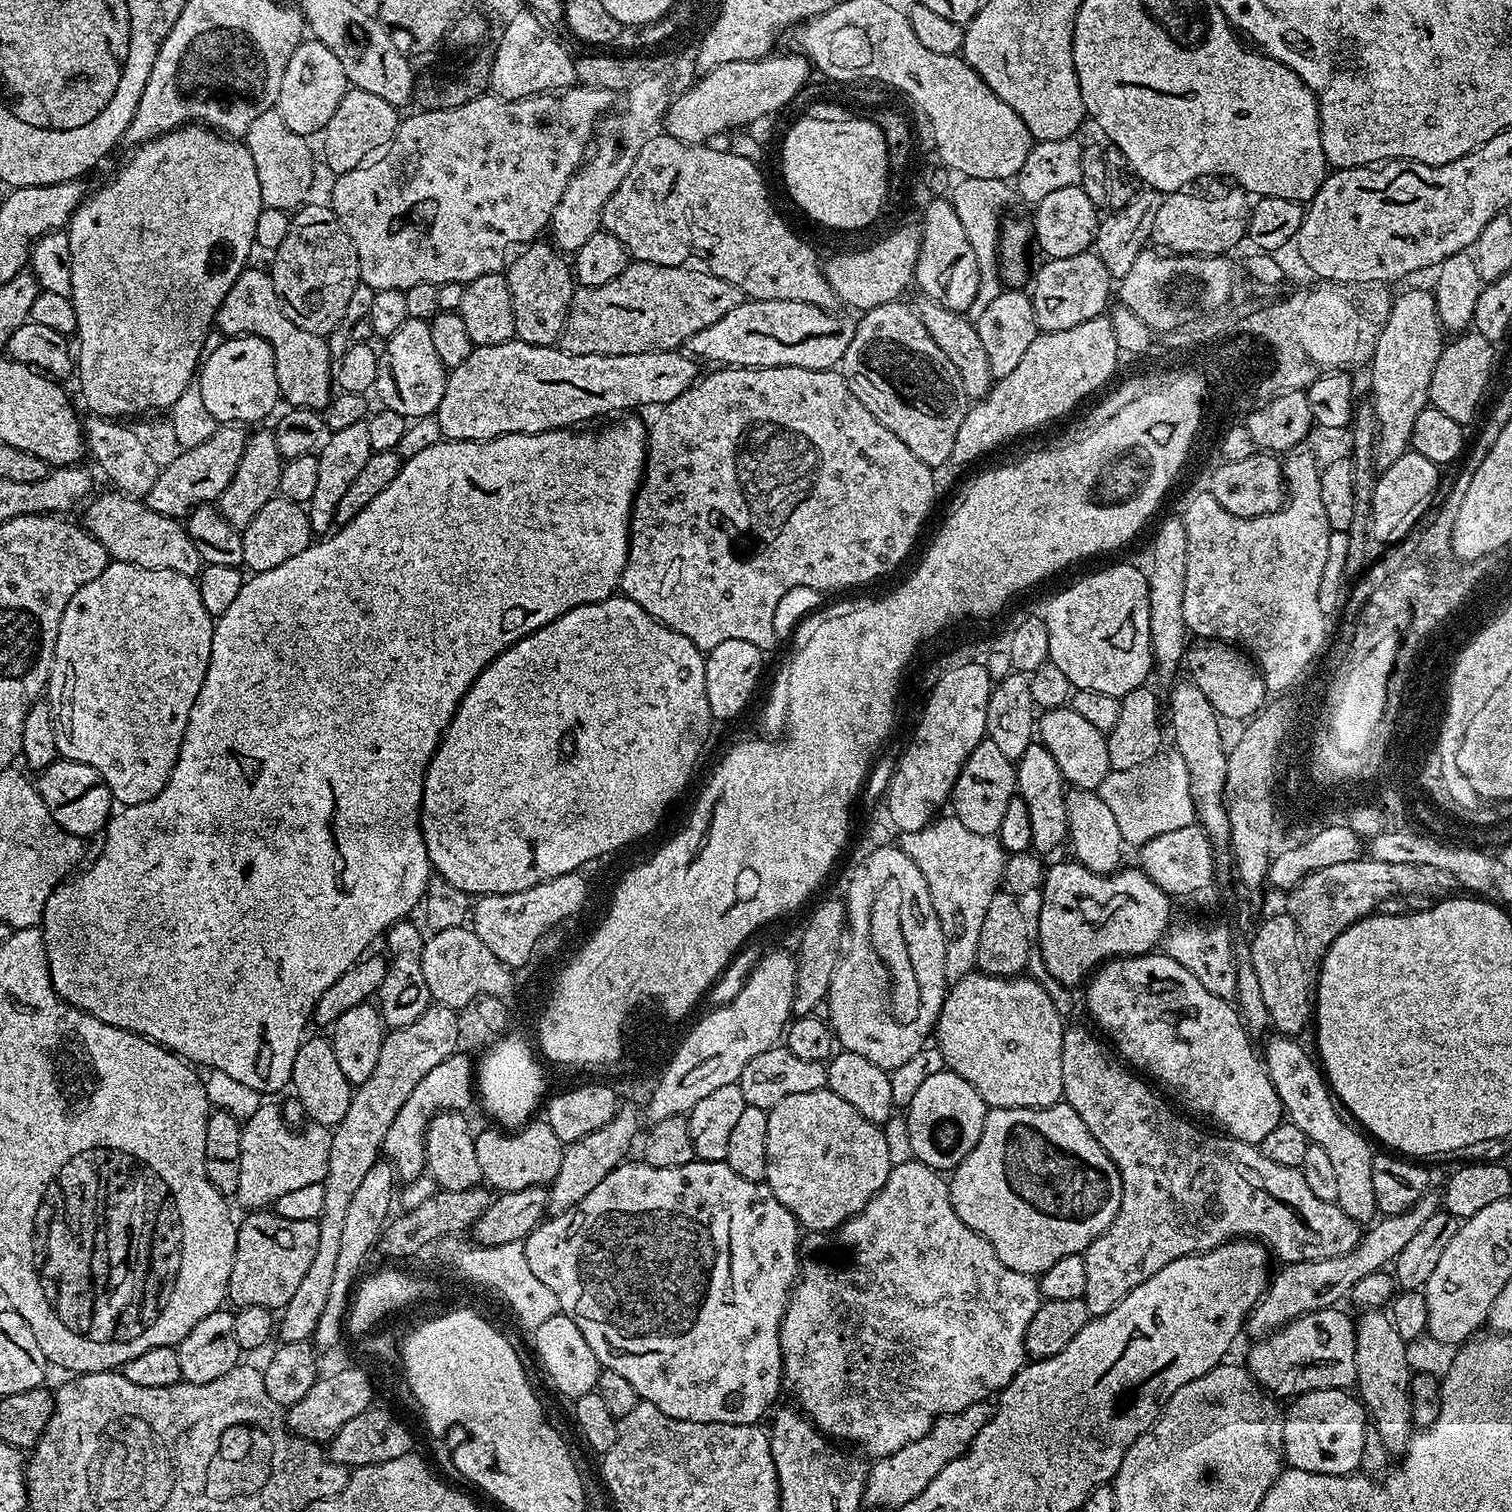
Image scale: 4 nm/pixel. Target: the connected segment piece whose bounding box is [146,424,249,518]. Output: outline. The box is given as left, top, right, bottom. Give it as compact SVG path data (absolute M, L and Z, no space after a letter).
M226 424L217 427L210 438L194 448L183 449L169 464L165 463L158 474L158 482L150 489L146 503L150 510L163 516L184 518L193 508L211 505L219 501L222 490L230 486L234 472L248 445L249 433L243 427Z

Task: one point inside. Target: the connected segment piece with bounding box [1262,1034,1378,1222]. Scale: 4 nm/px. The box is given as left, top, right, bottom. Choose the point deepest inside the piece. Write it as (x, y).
(1300, 1083)

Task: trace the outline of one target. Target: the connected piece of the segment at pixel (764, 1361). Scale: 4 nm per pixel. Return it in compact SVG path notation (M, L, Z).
M694 1159L686 1166L670 1166L669 1168L655 1168L643 1162L637 1162L637 1164L625 1162L620 1164L610 1174L606 1174L606 1178L602 1178L602 1182L598 1182L598 1186L594 1186L594 1190L590 1190L590 1194L586 1194L586 1198L582 1198L582 1202L578 1202L569 1212L558 1212L549 1215L522 1243L525 1248L527 1265L530 1266L530 1272L534 1274L535 1278L540 1278L546 1286L550 1287L552 1293L558 1298L560 1312L568 1316L574 1322L574 1326L578 1326L578 1330L582 1330L582 1338L586 1338L590 1350L594 1350L594 1358L598 1358L601 1369L609 1368L614 1370L614 1374L622 1374L622 1378L626 1378L626 1382L630 1382L630 1386L634 1386L634 1390L639 1394L643 1403L658 1406L658 1410L662 1410L662 1414L670 1414L670 1418L682 1418L686 1422L755 1424L763 1421L764 1411L768 1407L771 1409L777 1403L777 1401L775 1402L776 1395L782 1392L784 1363L780 1353L780 1322L784 1317L788 1298L792 1294L792 1289L802 1267L800 1236L802 1237L802 1229L796 1223L794 1214L790 1214L790 1210L786 1210L786 1206L782 1206L782 1202L778 1202L778 1198L774 1198L774 1194L767 1182L750 1182L750 1178L742 1178L742 1174L734 1174L734 1170L730 1170L727 1160L706 1162L705 1160Z

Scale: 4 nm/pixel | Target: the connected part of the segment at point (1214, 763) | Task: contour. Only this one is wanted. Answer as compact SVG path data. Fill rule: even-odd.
M1177 679L1176 685L1172 688L1172 693L1168 696L1168 716L1166 712L1166 720L1172 723L1172 740L1175 751L1179 752L1182 762L1186 764L1188 777L1190 778L1190 794L1192 801L1196 807L1196 820L1201 828L1212 841L1213 845L1227 845L1229 843L1232 831L1230 830L1230 822L1228 821L1228 811L1224 805L1224 787L1226 786L1226 770L1228 769L1228 752L1226 744L1224 748L1224 736L1220 733L1221 717L1216 715L1214 706L1210 706L1206 694L1202 694L1202 690L1198 690L1198 686L1192 683L1191 679Z

